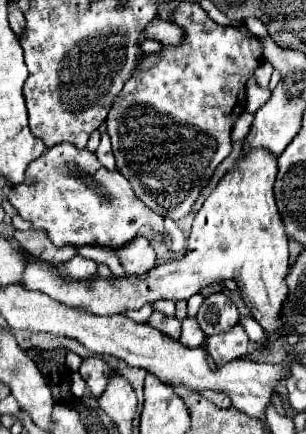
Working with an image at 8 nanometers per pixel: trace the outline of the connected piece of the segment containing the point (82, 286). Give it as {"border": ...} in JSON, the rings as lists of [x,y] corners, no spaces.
{"border":[[[250,149],[250,151],[242,153],[242,157],[236,161],[236,165],[234,165],[230,171],[224,173],[224,177],[218,181],[218,185],[212,189],[212,193],[210,193],[208,199],[204,201],[202,209],[196,213],[196,219],[194,219],[194,225],[192,225],[192,233],[190,233],[190,237],[188,237],[188,249],[186,249],[186,253],[184,253],[180,259],[168,259],[168,261],[164,261],[164,263],[152,267],[144,277],[142,277],[142,275],[126,275],[126,277],[116,277],[116,275],[112,275],[112,277],[92,275],[90,279],[82,279],[82,281],[78,281],[78,279],[68,279],[68,277],[60,271],[60,265],[50,265],[50,263],[46,263],[46,261],[38,261],[36,257],[30,257],[30,253],[24,251],[24,273],[22,273],[20,285],[22,285],[26,291],[40,291],[40,293],[46,293],[46,295],[54,297],[56,301],[60,301],[60,303],[64,303],[64,305],[70,305],[72,309],[86,309],[88,313],[112,315],[112,313],[126,313],[126,311],[130,311],[130,309],[140,309],[142,305],[146,305],[146,303],[156,303],[156,301],[160,301],[160,299],[170,299],[170,301],[190,299],[194,293],[200,293],[204,287],[208,287],[208,285],[212,285],[212,283],[222,283],[222,281],[226,281],[226,279],[234,279],[234,281],[238,283],[238,291],[240,291],[240,295],[242,295],[246,307],[252,311],[252,317],[264,327],[264,331],[266,331],[268,335],[270,335],[270,333],[278,333],[278,329],[282,329],[282,325],[278,323],[278,313],[280,313],[282,303],[284,303],[286,293],[288,293],[288,291],[286,291],[288,287],[286,287],[286,283],[284,283],[284,277],[286,277],[286,273],[288,273],[288,269],[290,269],[290,263],[288,263],[288,239],[286,239],[284,223],[282,223],[282,219],[280,219],[280,215],[278,215],[276,203],[274,203],[274,191],[272,191],[272,189],[274,189],[274,179],[276,179],[276,173],[278,173],[278,167],[276,167],[276,165],[278,165],[278,157],[276,157],[274,153],[270,153],[268,149]]]}

